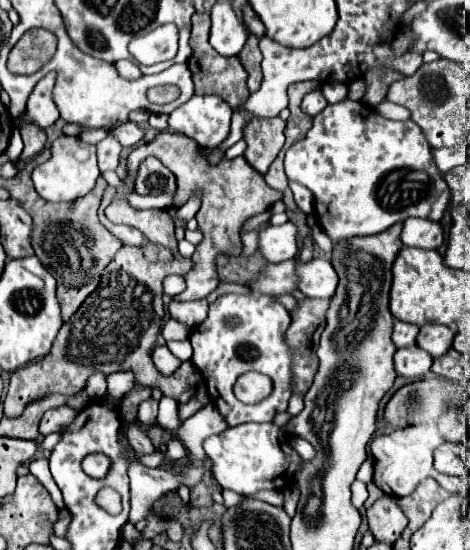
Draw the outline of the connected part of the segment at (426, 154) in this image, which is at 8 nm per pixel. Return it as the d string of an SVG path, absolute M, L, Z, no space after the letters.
M342 100L328 104L324 112L314 116L314 126L306 138L296 142L284 158L284 172L288 180L300 182L314 194L314 214L332 242L352 236L378 234L396 222L404 222L410 216L440 222L450 202L450 188L430 158L430 146L422 130L412 122L394 122L380 116L364 102Z

